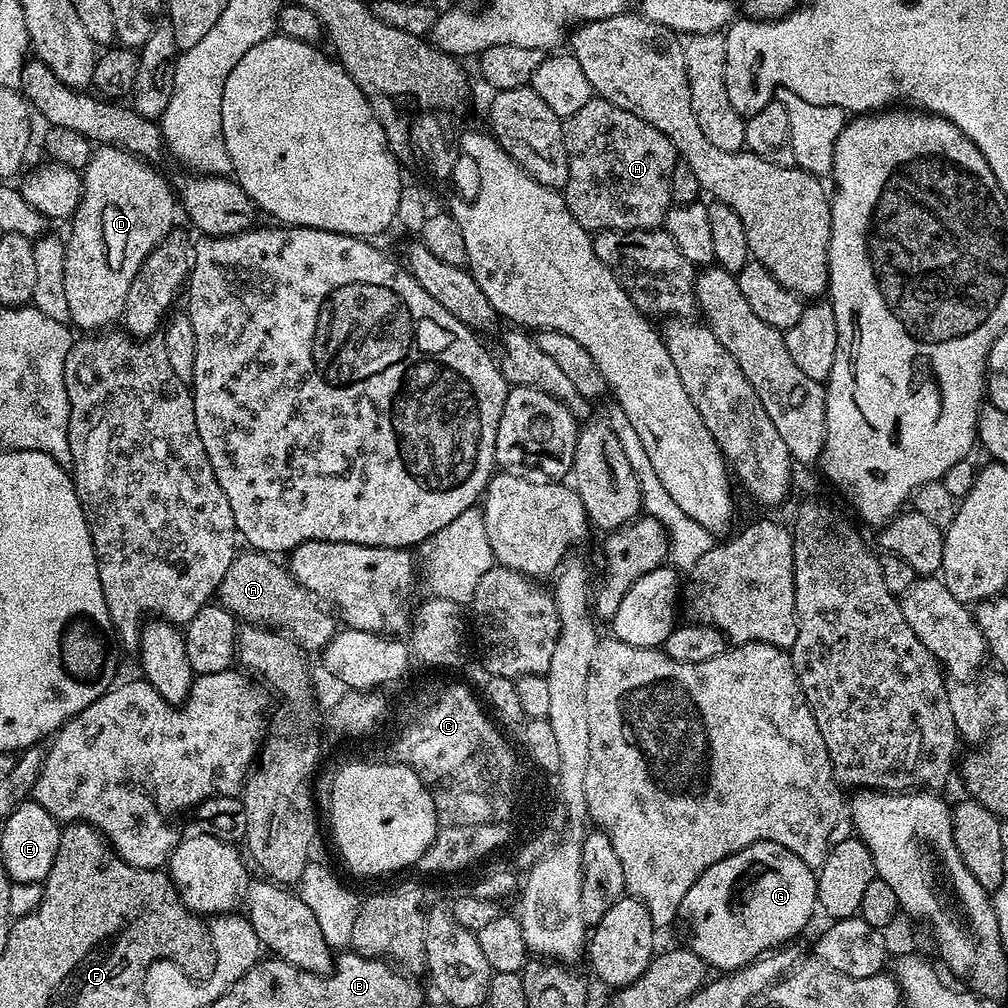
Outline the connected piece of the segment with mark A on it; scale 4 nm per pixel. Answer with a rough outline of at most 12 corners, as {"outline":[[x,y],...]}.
{"outline":[[237,551],[220,607],[323,653],[337,617],[279,559]]}

